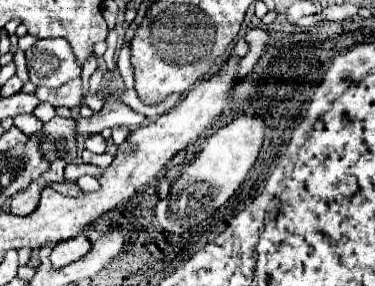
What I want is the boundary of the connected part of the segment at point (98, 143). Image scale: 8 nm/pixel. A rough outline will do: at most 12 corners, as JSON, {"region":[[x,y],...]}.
{"region":[[100,134],[88,136],[84,146],[94,154],[106,152],[106,140]]}

